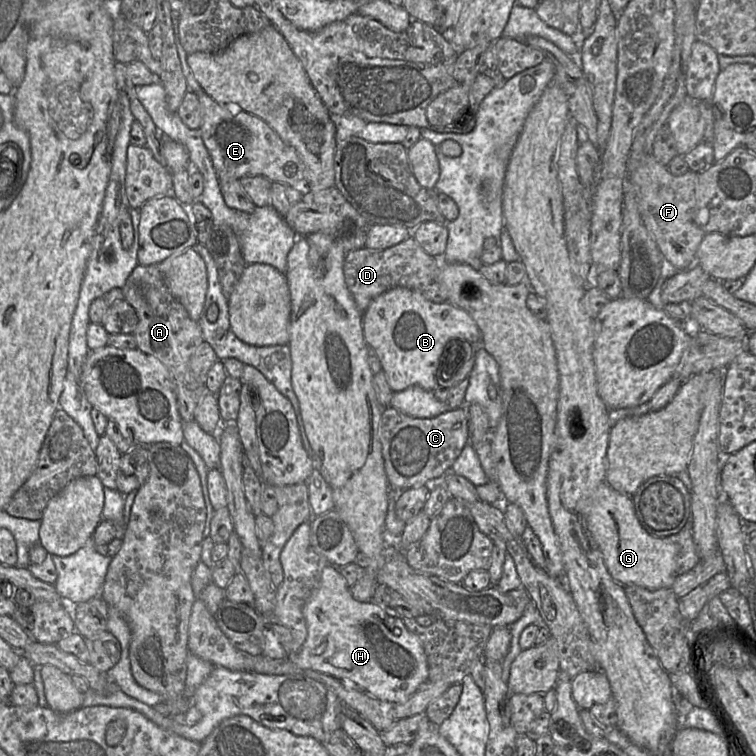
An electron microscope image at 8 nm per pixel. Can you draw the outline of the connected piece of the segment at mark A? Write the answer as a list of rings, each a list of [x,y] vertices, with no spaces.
[[[137,264],[122,287],[122,292],[123,299],[134,308],[138,317],[138,324],[132,333],[137,348],[147,355],[154,356],[167,368],[175,385],[181,419],[183,421],[194,421],[194,410],[206,392],[205,382],[202,382],[190,368],[191,356],[204,341],[198,322],[189,317],[182,304],[170,293],[165,279],[156,265]]]

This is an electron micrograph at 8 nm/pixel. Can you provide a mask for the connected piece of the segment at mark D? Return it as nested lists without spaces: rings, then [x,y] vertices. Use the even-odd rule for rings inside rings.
[[[412,234],[401,243],[383,250],[369,249],[365,246],[347,252],[343,263],[346,286],[357,308],[364,313],[371,301],[395,287],[404,287],[423,292],[438,278],[441,258],[427,254]]]

